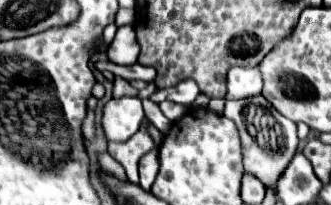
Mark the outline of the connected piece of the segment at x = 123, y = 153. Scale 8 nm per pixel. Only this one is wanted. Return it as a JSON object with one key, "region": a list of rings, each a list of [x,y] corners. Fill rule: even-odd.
{"region":[[[144,120],[144,126],[140,128],[140,132],[136,132],[130,140],[108,144],[110,156],[124,166],[128,180],[134,184],[138,184],[138,160],[156,148],[156,144],[146,132],[146,126],[148,126],[148,120]]]}

